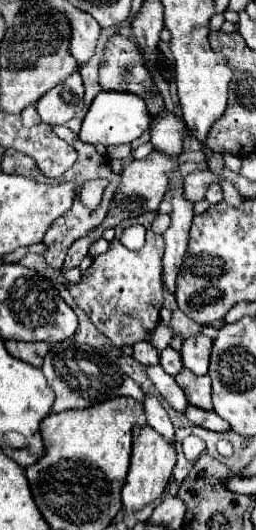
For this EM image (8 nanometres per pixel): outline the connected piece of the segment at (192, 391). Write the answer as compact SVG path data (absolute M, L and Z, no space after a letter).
M181 370L175 376L175 382L183 388L189 404L203 408L203 410L213 410L211 404L211 378L209 376L195 376L189 370Z

